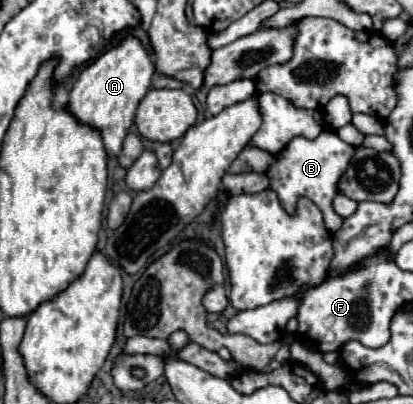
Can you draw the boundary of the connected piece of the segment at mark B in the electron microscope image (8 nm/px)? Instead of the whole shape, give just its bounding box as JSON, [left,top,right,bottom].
[266,128,354,232]

